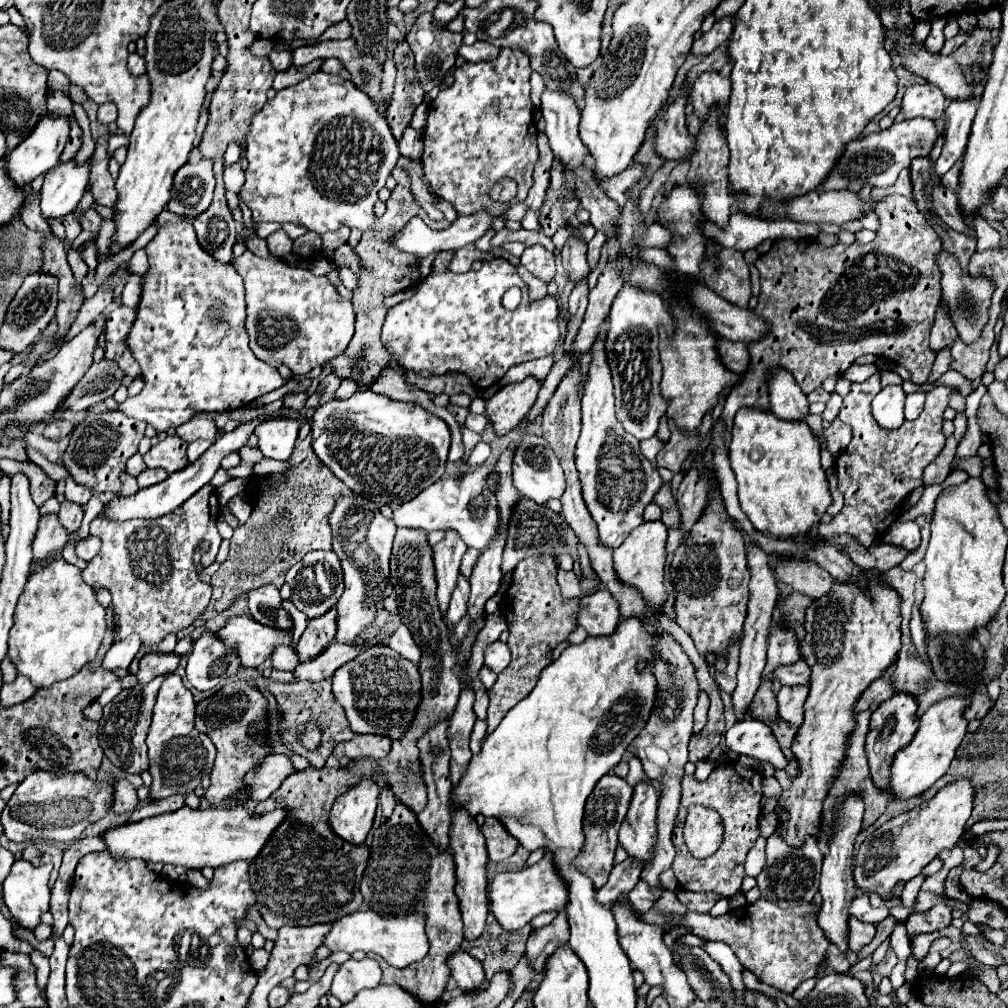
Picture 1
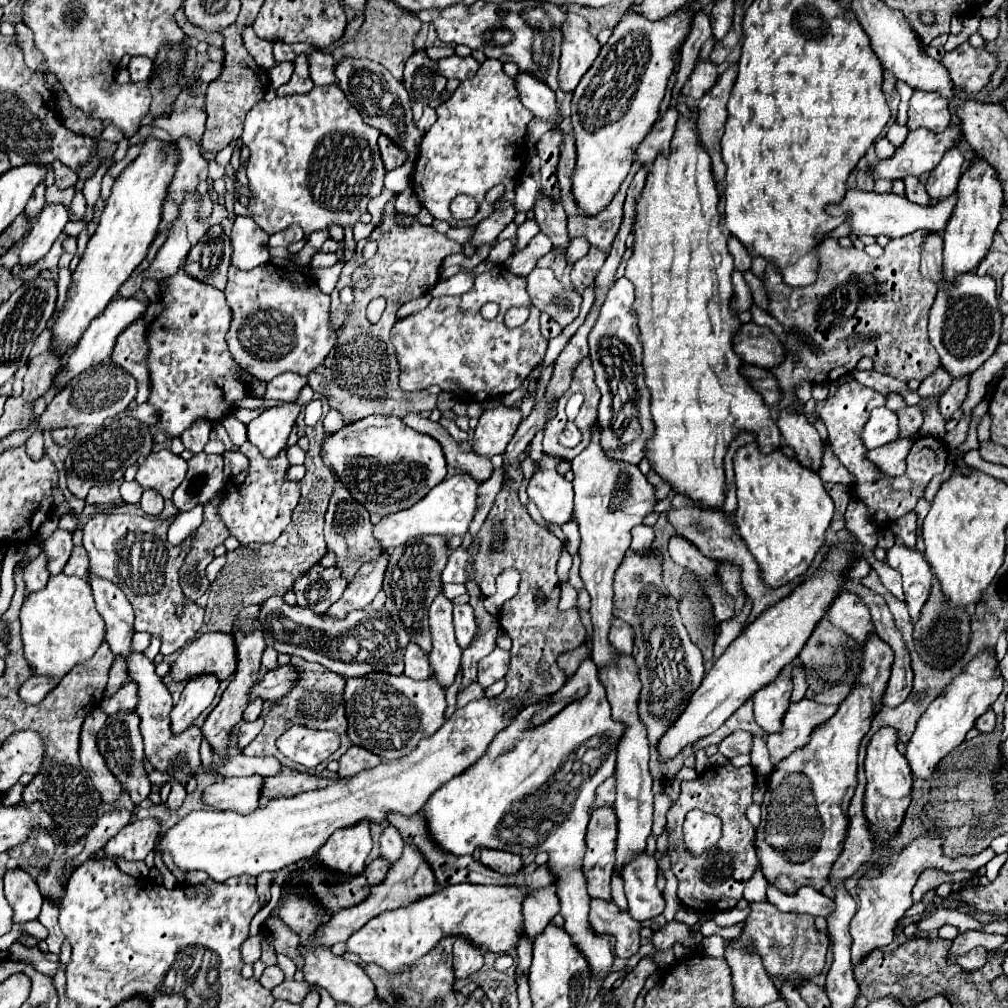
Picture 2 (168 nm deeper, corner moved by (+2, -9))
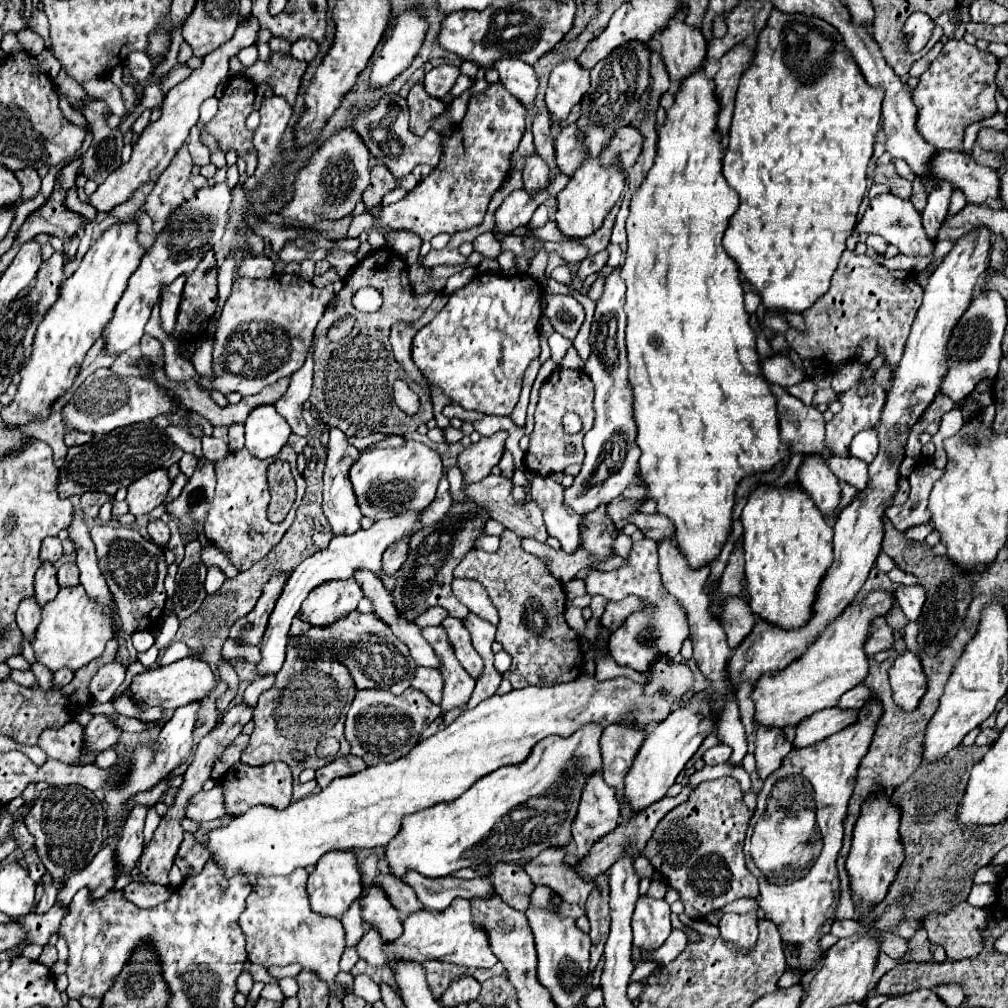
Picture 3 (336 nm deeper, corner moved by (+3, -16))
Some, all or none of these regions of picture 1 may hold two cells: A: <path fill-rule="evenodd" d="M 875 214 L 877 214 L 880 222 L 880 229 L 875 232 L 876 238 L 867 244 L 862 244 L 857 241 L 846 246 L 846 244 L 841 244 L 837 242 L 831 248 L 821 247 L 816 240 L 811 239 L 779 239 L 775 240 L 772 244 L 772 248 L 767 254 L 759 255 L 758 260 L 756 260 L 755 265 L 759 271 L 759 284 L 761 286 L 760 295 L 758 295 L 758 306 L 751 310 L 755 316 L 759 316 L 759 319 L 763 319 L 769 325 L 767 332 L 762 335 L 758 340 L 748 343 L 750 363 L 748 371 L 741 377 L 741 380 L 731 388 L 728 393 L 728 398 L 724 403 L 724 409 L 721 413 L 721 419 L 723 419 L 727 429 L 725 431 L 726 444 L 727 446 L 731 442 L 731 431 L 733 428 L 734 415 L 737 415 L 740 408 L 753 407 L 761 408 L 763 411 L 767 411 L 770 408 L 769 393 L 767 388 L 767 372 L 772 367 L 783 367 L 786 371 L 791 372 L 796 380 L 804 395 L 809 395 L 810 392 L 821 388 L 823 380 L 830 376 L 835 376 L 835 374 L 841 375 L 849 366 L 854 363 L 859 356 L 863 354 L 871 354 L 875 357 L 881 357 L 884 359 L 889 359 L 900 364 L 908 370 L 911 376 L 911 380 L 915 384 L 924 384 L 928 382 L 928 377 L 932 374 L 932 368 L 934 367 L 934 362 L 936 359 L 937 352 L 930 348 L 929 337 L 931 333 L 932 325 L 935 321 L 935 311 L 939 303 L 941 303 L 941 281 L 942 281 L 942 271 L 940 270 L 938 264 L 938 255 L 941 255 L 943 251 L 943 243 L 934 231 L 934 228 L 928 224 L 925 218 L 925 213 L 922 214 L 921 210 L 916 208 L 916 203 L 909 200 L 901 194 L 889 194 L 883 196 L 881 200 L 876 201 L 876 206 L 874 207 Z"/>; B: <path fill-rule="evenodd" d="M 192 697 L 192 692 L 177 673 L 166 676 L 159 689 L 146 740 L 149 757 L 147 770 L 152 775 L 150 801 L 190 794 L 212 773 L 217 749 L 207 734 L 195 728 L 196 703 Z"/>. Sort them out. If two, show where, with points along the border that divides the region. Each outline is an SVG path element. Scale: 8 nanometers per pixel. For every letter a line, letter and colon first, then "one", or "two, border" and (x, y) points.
A: one
B: one

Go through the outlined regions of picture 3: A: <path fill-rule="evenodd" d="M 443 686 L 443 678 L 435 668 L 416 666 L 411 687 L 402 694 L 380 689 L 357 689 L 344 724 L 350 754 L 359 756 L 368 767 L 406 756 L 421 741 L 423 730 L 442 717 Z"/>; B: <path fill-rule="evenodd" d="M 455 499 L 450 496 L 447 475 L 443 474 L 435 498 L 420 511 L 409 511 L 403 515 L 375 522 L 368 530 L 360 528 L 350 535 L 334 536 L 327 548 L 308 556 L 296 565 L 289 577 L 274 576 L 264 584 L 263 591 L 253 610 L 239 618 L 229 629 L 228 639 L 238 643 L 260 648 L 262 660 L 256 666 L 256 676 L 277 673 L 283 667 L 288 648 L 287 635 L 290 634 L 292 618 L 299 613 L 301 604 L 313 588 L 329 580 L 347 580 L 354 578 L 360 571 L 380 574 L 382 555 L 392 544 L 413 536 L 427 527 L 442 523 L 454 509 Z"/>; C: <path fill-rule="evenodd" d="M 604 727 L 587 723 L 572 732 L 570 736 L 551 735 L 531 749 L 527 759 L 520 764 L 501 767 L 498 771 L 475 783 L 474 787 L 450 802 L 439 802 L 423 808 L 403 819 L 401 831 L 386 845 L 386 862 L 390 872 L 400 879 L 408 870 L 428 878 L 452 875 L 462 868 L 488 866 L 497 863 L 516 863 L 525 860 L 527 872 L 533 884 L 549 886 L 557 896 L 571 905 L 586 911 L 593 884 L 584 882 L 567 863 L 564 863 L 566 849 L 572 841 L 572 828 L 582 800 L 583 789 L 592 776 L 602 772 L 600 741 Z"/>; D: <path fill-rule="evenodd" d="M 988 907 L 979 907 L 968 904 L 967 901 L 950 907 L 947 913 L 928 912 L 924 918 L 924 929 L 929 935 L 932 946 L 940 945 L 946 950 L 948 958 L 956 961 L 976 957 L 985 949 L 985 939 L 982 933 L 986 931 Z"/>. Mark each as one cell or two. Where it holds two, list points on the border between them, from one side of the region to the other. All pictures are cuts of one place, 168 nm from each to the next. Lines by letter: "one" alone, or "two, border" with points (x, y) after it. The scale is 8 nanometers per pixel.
A: two, border (411, 687), (422, 691), (435, 703), (439, 704)
B: two, border (286, 577), (281, 593), (269, 614), (265, 631), (258, 644)
C: two, border (564, 850), (559, 847), (550, 847), (526, 861)
D: one

